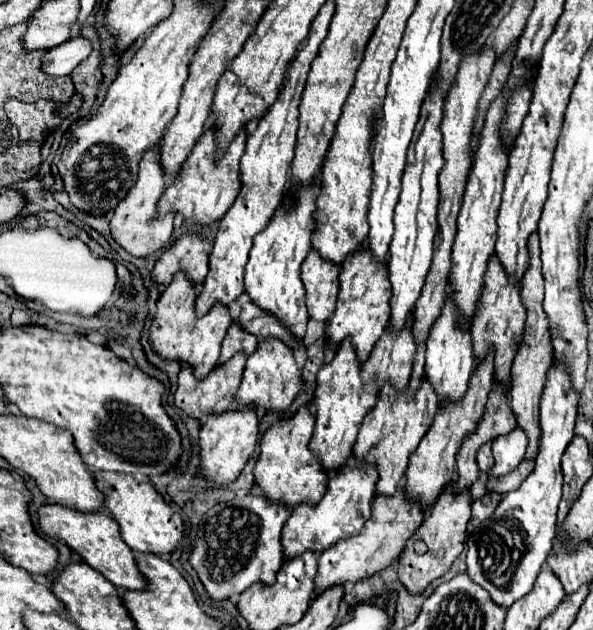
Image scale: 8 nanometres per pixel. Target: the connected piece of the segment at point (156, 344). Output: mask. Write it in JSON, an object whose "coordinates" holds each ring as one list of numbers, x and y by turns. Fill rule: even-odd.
{"coordinates":[[178,272,174,280,166,286,158,300,158,310,150,328,150,344,152,348,164,356,164,358,178,358,180,362,188,362,194,368,194,374,198,378,206,376,220,358,222,340,232,324,230,310,224,304,214,304,208,314,198,316,196,314,196,286,192,280,188,280,186,272]]}

